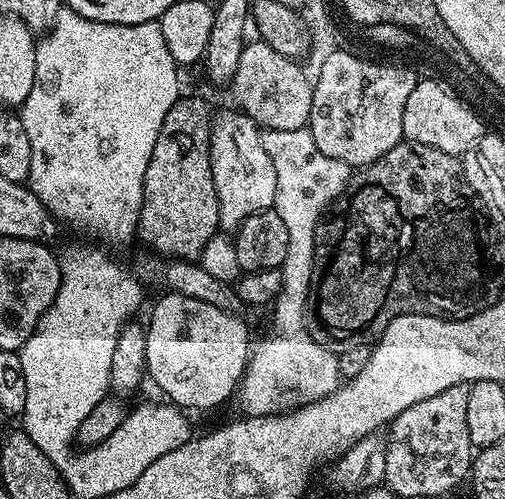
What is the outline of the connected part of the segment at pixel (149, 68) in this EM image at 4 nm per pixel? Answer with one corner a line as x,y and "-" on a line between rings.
61,7
58,18
47,32
39,37
36,46
36,65
34,66
34,86
30,86
30,94
26,94
23,104
19,105
18,115
26,138
30,142
30,174
26,184
36,197
50,211
57,221
69,224
72,228
81,228
92,236
101,236
104,240
128,240
137,235
140,226
140,211
144,201
144,179
146,166
150,166
150,154
154,154
154,142
158,142
158,134
162,130
162,122
166,122
166,114
170,114
170,106
181,99
180,76
178,65
166,47
166,38
162,38
162,30
157,21
142,22
134,26
94,22
90,18
82,18
74,9

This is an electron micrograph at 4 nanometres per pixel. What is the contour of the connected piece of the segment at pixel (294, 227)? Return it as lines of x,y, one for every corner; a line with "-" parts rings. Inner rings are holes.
264,130
261,131
260,137
266,154
270,154
270,162
274,162
274,174
278,178
274,211
278,214
278,218
282,218
282,223
286,225
286,235
290,237
290,243
286,250
286,258
280,267
282,290
276,296
276,303
270,308
272,329
269,330
268,336
262,337
257,344
255,341
254,351
249,353
247,366
244,368
244,377
236,392
236,403
238,402
238,406
242,410
241,413
250,417
273,416
281,413
288,406
286,404
289,396
294,393
302,398
301,400
306,399
311,402
336,393
342,385
339,355
326,351
322,346
318,346
318,342
314,342
314,338
310,338
308,333
310,324
309,321
304,321
304,315
310,312
309,304
314,283
312,267
316,264
318,229
325,219
325,217
323,218
324,211
328,207
331,209
339,201
344,194
344,189
348,186
348,181
354,175
351,164
338,162
338,158
326,158
326,154
322,154
322,150
318,150
318,146
314,146
312,133
307,130
299,132

